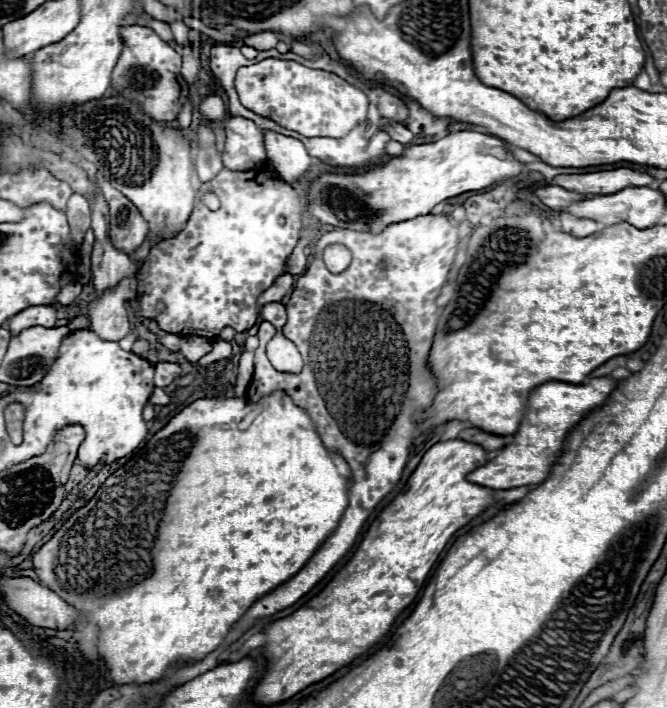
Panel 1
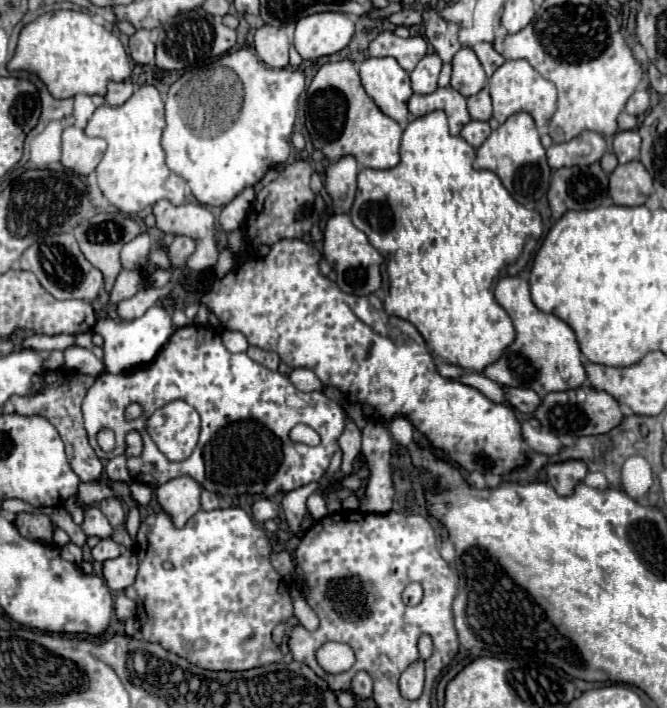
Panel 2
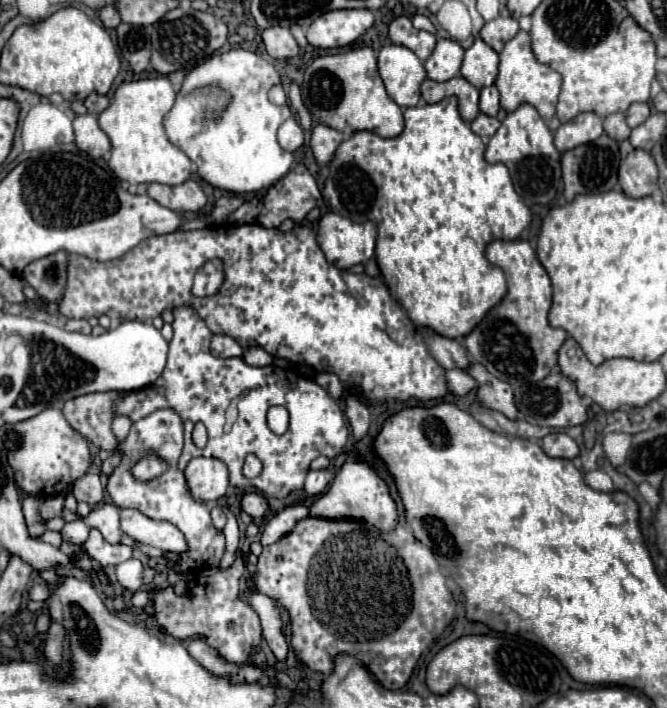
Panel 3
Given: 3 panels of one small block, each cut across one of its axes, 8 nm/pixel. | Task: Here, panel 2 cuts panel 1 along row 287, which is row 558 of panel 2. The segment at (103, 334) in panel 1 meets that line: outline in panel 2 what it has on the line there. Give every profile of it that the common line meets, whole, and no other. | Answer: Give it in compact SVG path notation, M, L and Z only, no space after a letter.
M124 550L118 558L106 560L102 572L104 572L104 580L106 580L106 584L108 584L110 590L124 592L136 580L138 558L134 556L132 550Z

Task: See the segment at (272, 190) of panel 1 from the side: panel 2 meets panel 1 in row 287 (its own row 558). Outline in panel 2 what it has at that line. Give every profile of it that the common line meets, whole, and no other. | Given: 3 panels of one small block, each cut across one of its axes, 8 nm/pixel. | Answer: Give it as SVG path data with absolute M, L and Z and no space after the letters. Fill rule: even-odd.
M234 506L234 508L218 508L218 510L210 510L210 512L200 510L200 512L196 512L188 520L188 524L184 528L174 528L170 524L170 518L164 512L156 512L152 516L148 516L140 524L140 530L138 530L138 536L136 536L136 554L138 554L138 560L140 560L138 576L136 576L134 586L132 588L126 588L126 592L124 592L138 606L138 614L136 616L138 616L140 624L144 624L144 640L146 642L156 642L164 650L168 650L172 654L178 654L178 656L186 658L190 664L200 666L200 668L206 668L206 670L250 670L250 668L256 668L256 666L280 662L284 656L280 652L280 646L272 640L272 630L280 622L286 622L288 618L294 616L294 606L292 606L292 596L288 592L286 582L282 580L282 576L270 564L270 554L272 552L274 550L272 550L272 544L270 544L266 532L258 524L254 524L254 520L240 506ZM166 562L172 564L172 570L164 568Z

